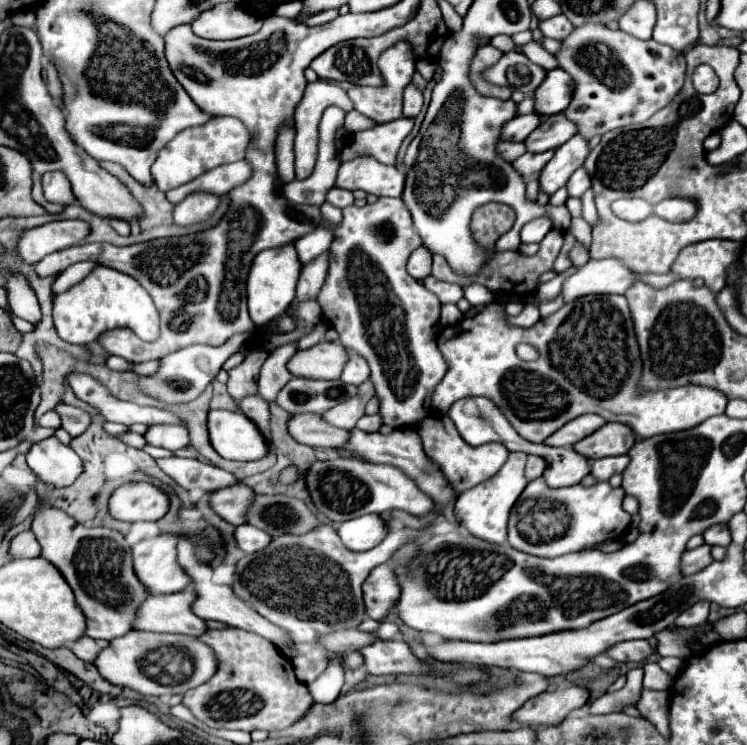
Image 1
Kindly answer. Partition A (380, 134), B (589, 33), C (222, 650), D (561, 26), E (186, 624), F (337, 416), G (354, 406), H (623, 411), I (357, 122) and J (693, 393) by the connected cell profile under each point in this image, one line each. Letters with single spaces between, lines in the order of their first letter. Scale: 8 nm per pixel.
A
B
C
D
E
F G
H J
I

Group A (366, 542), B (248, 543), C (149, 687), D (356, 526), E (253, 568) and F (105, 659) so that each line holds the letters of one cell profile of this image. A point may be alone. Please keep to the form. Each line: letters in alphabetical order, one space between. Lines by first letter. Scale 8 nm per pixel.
A D
B
C F
E

